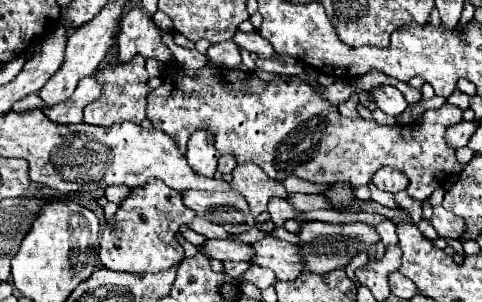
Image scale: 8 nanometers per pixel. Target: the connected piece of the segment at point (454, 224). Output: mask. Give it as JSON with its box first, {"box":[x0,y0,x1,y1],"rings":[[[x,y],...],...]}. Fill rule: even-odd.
{"box":[431,206,465,238],"rings":[[[443,206],[433,208],[431,224],[437,230],[437,234],[445,238],[459,238],[459,234],[463,234],[465,230],[465,222],[459,220],[459,216],[455,216],[453,212],[445,210]]]}

